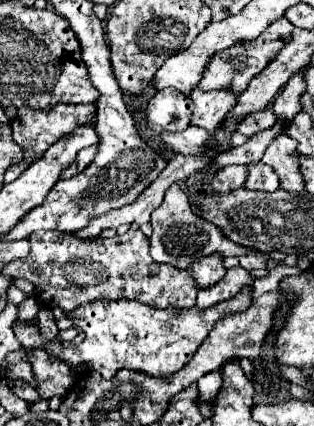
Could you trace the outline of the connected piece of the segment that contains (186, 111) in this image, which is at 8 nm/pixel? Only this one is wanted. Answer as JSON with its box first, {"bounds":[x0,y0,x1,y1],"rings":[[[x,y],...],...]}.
{"bounds":[145,89,193,133],"rings":[[[161,89],[149,99],[145,109],[147,125],[161,133],[161,131],[183,131],[189,125],[193,113],[193,101],[189,95],[179,93],[177,89]]]}

